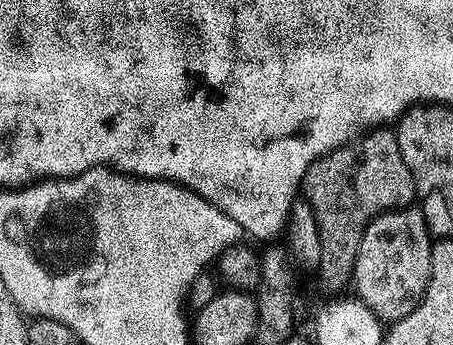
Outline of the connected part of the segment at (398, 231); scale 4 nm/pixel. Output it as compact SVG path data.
M409 207L393 209L391 213L381 213L368 224L362 235L362 243L358 243L358 255L352 268L351 284L356 285L355 296L381 323L391 323L406 319L410 311L420 306L428 280L432 274L432 242L434 238L428 233L428 224L424 218L423 208Z

